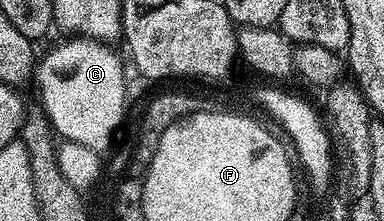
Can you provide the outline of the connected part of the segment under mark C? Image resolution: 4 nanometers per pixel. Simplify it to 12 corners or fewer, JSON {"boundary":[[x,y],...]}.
{"boundary":[[82,36],[33,71],[60,139],[106,152],[127,106],[123,62]]}

